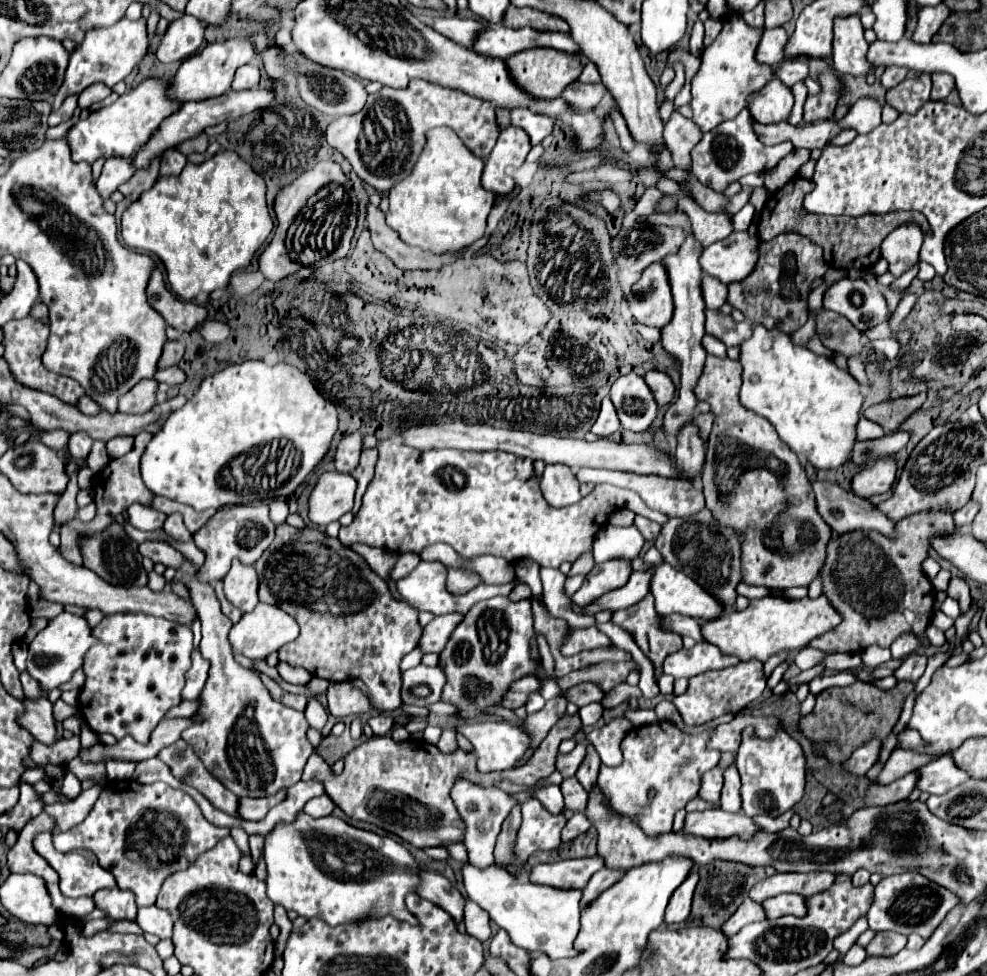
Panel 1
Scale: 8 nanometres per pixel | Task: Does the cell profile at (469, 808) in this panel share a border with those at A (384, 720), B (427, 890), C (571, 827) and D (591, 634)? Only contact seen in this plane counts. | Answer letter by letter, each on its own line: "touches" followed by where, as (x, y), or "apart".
A: apart
B: apart
C: apart
D: apart

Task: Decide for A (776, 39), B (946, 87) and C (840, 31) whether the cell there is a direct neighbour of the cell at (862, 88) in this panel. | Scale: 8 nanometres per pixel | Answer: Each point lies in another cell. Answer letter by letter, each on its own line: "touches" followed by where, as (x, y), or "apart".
A: apart
B: apart
C: touches (858, 75)

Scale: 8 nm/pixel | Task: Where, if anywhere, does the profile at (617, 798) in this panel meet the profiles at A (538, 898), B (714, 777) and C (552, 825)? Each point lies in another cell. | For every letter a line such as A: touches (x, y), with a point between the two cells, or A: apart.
A: apart
B: touches (702, 776)
C: apart

